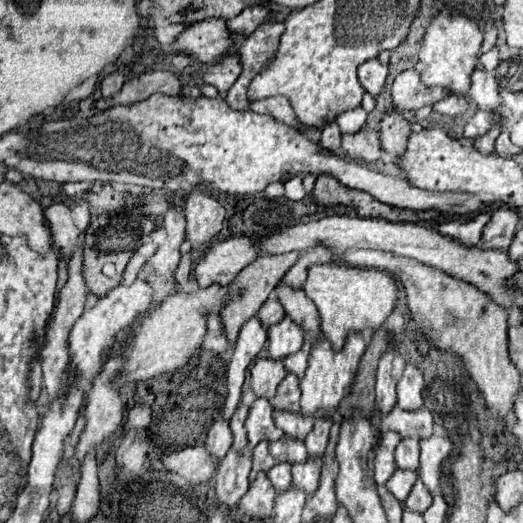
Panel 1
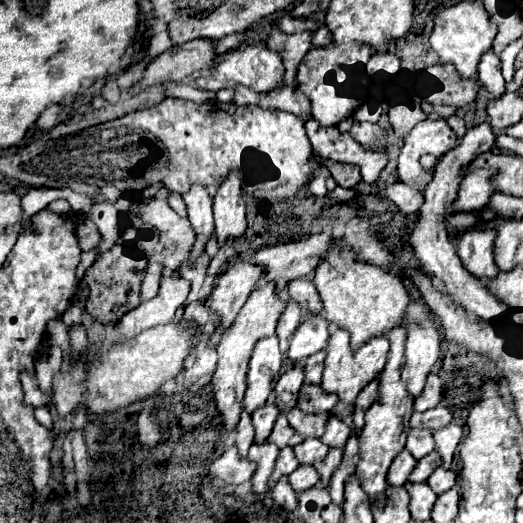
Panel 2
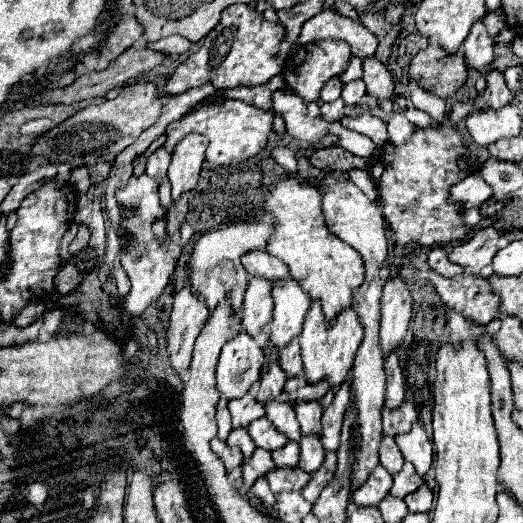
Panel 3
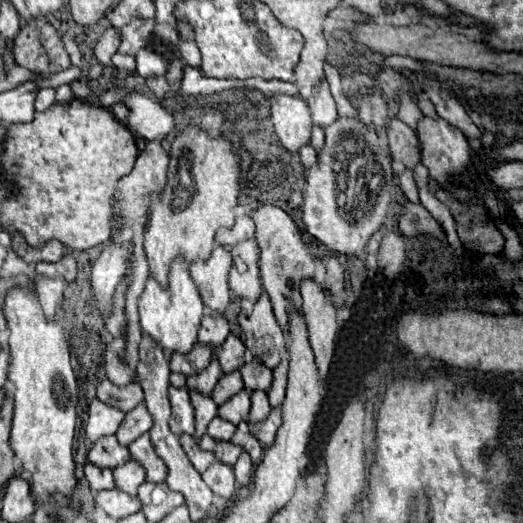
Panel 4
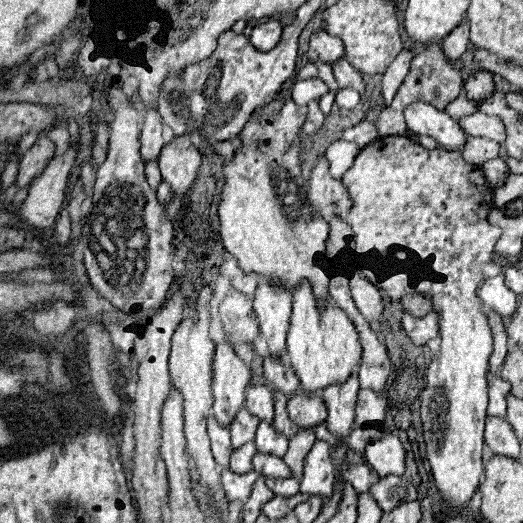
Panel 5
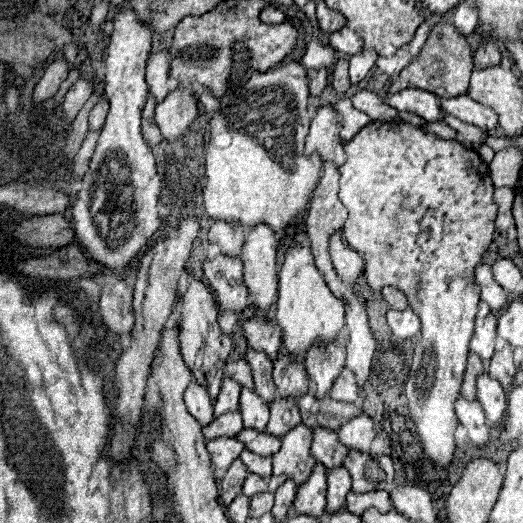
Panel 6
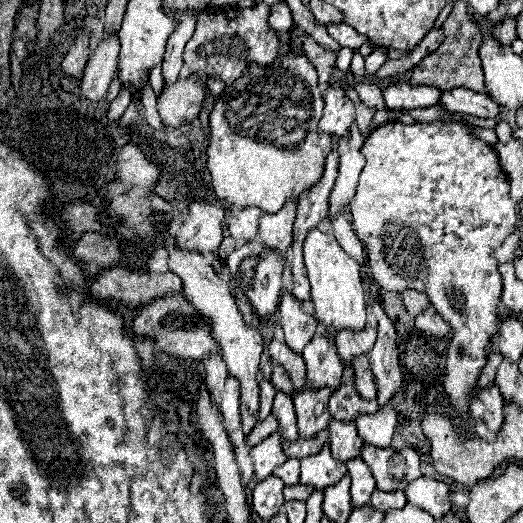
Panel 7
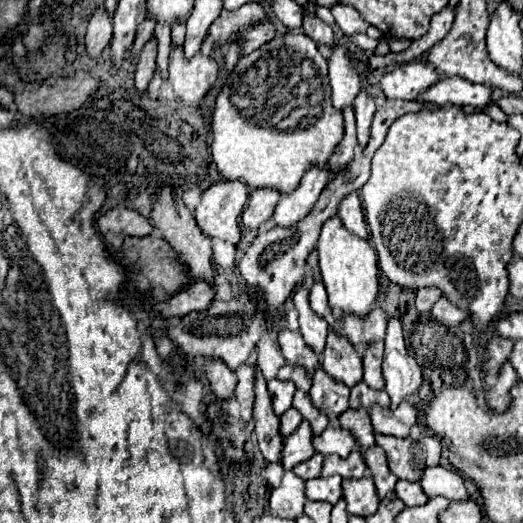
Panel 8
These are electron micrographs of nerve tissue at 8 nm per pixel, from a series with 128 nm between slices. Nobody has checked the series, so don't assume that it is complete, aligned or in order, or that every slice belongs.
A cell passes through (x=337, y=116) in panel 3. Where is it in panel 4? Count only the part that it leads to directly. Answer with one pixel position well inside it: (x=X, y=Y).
(x=158, y=86)

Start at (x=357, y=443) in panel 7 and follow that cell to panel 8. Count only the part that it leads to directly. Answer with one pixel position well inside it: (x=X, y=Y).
(x=357, y=420)

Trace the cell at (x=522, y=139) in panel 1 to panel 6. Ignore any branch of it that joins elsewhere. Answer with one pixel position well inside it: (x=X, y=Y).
(x=420, y=102)

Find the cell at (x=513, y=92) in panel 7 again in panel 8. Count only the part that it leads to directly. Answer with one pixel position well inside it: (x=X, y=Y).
(x=506, y=46)

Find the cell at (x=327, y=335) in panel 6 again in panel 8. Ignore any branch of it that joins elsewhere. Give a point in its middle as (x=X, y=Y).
(x=349, y=266)

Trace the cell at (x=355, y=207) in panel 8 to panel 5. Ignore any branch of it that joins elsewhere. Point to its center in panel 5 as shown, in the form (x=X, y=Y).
(x=367, y=297)

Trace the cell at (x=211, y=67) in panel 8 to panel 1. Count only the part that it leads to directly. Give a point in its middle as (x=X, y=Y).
(x=206, y=217)

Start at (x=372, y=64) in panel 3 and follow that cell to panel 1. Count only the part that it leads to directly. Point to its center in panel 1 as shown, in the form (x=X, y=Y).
(x=396, y=131)

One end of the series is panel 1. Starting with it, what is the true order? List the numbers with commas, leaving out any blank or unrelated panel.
1, 2, 3, 4, 5, 6, 7, 8

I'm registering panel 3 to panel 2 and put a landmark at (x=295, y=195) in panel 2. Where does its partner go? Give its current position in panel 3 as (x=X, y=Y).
(x=261, y=176)

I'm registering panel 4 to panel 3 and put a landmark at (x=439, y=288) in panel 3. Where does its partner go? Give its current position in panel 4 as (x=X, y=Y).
(x=57, y=280)

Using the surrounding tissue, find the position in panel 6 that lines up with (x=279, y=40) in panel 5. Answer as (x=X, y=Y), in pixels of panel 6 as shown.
(x=287, y=17)

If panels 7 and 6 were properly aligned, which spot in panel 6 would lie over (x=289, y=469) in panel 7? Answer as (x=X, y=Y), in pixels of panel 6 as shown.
(x=256, y=462)

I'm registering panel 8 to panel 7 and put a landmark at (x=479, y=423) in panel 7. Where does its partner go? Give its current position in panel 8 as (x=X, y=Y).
(x=503, y=412)

